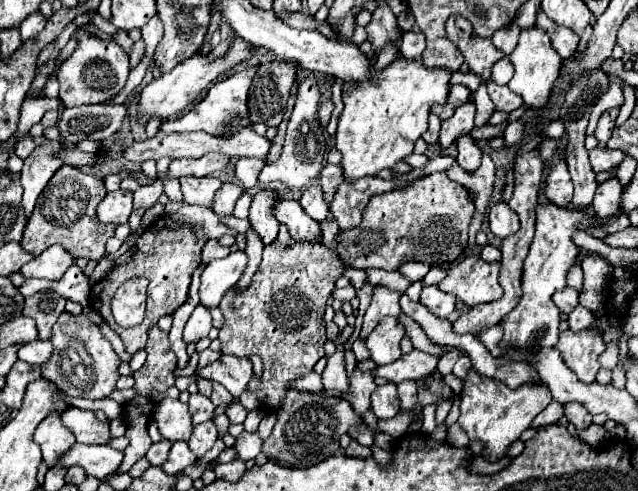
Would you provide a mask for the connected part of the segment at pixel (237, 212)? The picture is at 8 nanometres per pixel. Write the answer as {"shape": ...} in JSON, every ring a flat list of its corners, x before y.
{"shape":[[243,192,243,194,241,194,241,198,239,198,239,200,237,200,237,204,235,204,233,216,247,220,247,216,249,216,249,204,251,204,251,194,249,194,249,192]]}

